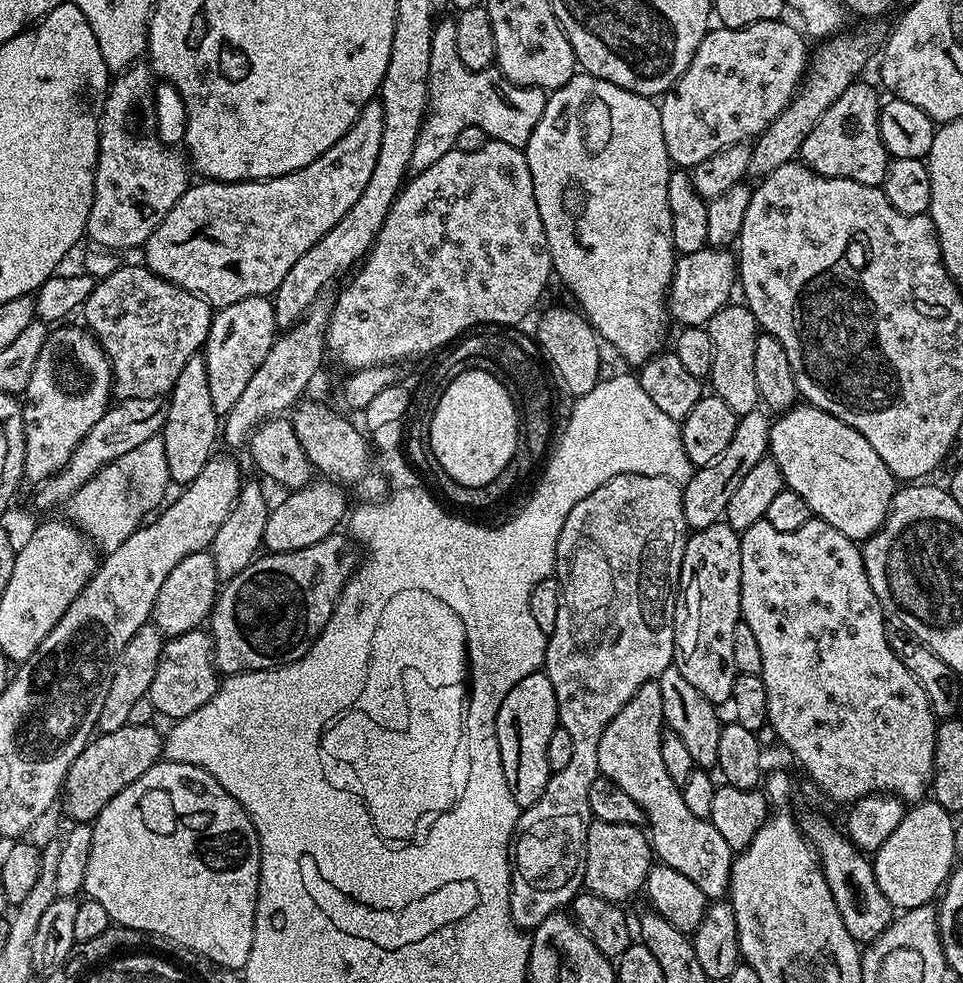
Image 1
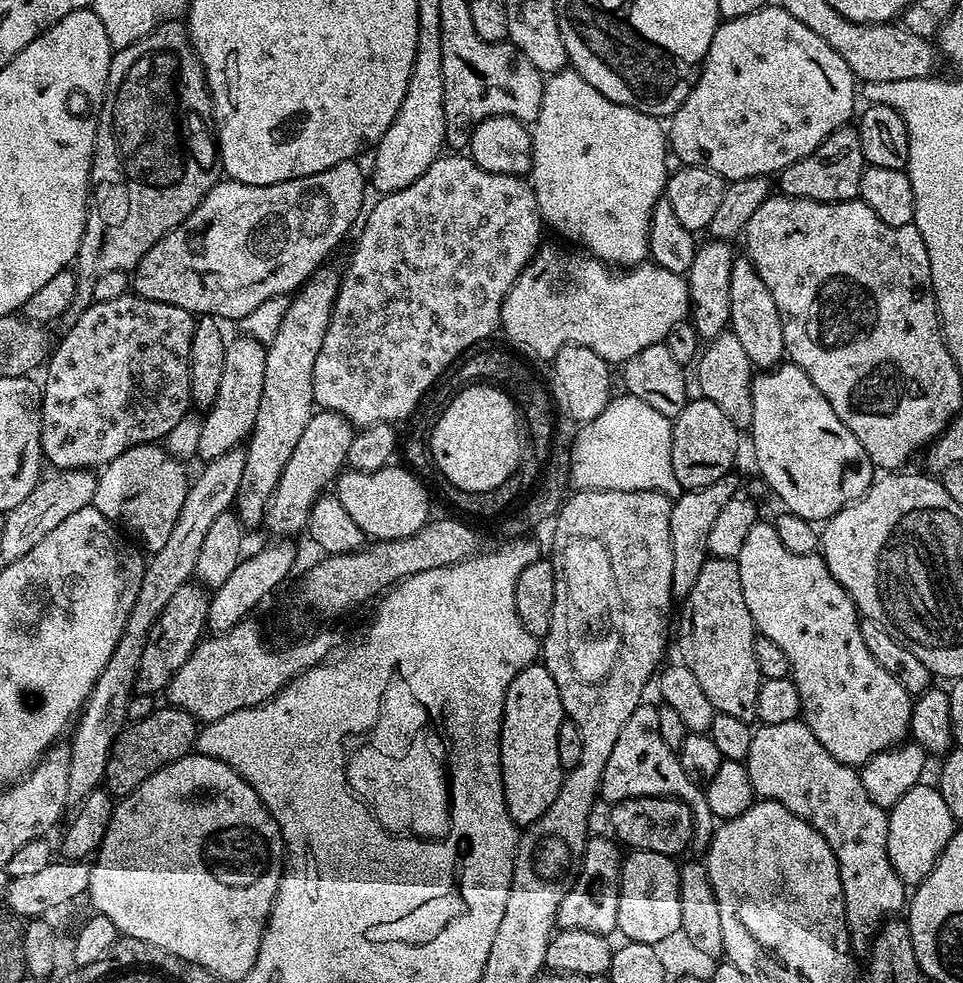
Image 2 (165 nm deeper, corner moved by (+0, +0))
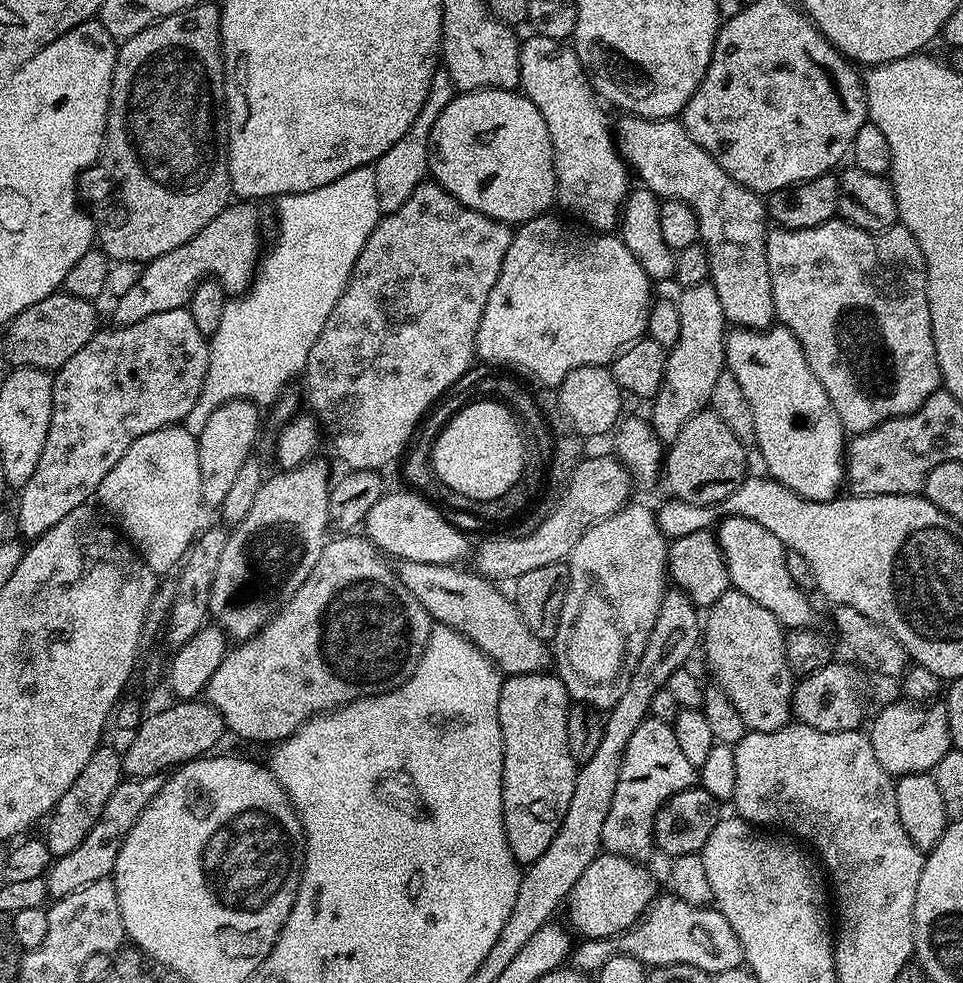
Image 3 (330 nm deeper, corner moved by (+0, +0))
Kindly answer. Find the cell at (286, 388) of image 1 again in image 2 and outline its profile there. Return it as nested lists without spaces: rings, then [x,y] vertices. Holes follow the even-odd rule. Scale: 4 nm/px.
[[[240,446],[207,461],[200,477],[197,480],[195,477],[189,483],[186,502],[182,502],[178,522],[174,522],[174,530],[170,530],[170,539],[166,546],[162,546],[160,552],[151,553],[150,559],[145,563],[142,586],[138,586],[138,598],[134,598],[134,610],[130,610],[130,618],[126,618],[122,638],[118,638],[118,646],[114,646],[110,662],[106,662],[102,674],[98,674],[70,732],[69,805],[79,806],[95,788],[103,785],[110,750],[126,727],[128,703],[132,700],[136,687],[136,667],[142,660],[142,650],[148,641],[148,634],[158,620],[158,614],[162,614],[162,606],[166,606],[166,602],[170,602],[175,592],[182,590],[182,586],[193,579],[198,566],[198,553],[202,550],[202,542],[206,539],[214,518],[235,505],[238,486],[242,482],[242,466],[246,466],[246,458],[244,448]]]

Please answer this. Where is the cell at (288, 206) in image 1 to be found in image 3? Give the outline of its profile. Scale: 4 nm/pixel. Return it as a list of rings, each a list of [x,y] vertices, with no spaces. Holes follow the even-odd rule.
[[[232,202],[228,207],[218,214],[190,242],[170,250],[170,254],[162,254],[162,258],[154,258],[144,264],[142,278],[138,278],[138,283],[126,294],[115,297],[114,304],[116,309],[113,310],[112,316],[117,325],[133,324],[142,322],[150,314],[162,314],[166,310],[174,310],[187,305],[188,300],[194,294],[196,287],[206,278],[216,280],[229,294],[239,294],[245,292],[252,284],[252,279],[256,277],[258,261],[262,256],[262,247],[260,248],[260,220],[256,217],[256,212],[251,208],[248,202]]]

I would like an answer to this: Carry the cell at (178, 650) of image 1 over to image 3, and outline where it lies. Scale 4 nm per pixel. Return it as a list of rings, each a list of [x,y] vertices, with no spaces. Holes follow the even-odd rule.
[[[340,534],[335,538],[329,539],[325,543],[322,554],[318,558],[318,562],[314,562],[314,570],[310,570],[306,582],[302,582],[302,586],[298,586],[296,593],[272,617],[270,623],[256,636],[237,643],[225,656],[222,666],[218,666],[218,670],[214,670],[214,678],[210,678],[210,682],[204,687],[203,695],[208,703],[216,707],[224,720],[225,729],[231,735],[233,732],[234,735],[241,736],[244,740],[257,740],[260,744],[270,743],[269,745],[271,745],[273,742],[282,741],[297,732],[304,723],[312,717],[320,715],[321,712],[331,712],[346,704],[353,704],[355,700],[362,700],[365,696],[380,696],[383,692],[393,692],[395,688],[401,688],[412,677],[414,670],[418,670],[418,662],[426,650],[434,627],[432,615],[422,606],[422,602],[418,602],[418,598],[414,598],[414,594],[410,594],[410,590],[406,590],[399,571],[393,565],[391,568],[387,564],[389,561],[385,559],[380,549],[368,539],[367,535]]]

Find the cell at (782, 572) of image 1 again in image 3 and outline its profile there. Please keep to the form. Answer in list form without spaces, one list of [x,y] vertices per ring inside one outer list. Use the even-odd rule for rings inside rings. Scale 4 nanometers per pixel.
[[[726,516],[715,529],[716,540],[724,552],[724,561],[732,579],[732,587],[754,598],[758,606],[766,606],[774,618],[778,618],[785,629],[806,628],[813,623],[812,604],[808,601],[809,593],[799,588],[786,570],[786,549],[782,541],[758,526],[750,518]]]

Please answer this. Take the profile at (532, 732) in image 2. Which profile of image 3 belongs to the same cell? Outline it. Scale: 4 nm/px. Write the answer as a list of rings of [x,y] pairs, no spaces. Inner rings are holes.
[[[547,671],[509,676],[500,686],[498,722],[502,726],[504,743],[504,829],[512,857],[521,866],[532,864],[538,858],[542,858],[542,854],[546,854],[546,846],[554,842],[554,834],[558,834],[558,826],[562,826],[566,806],[570,806],[570,797],[574,794],[578,765],[566,742],[566,718],[569,707],[570,697],[566,686],[560,681],[559,676]]]

